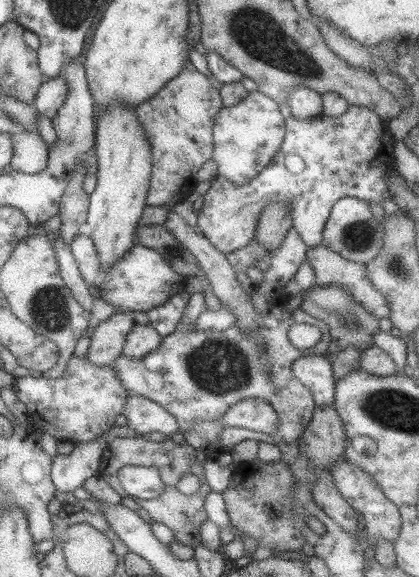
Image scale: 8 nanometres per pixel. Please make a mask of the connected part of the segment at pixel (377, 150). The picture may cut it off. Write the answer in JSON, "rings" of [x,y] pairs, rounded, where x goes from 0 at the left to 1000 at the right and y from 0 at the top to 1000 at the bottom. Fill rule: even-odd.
{"rings":[[[831,180],[831,187],[804,203],[764,198],[747,206],[716,210],[690,201],[680,210],[683,225],[663,269],[649,272],[649,279],[606,310],[594,310],[578,322],[554,321],[530,303],[516,303],[501,312],[501,328],[487,336],[482,359],[468,366],[465,393],[525,438],[563,435],[609,412],[618,369],[644,352],[692,354],[699,395],[726,425],[745,432],[766,421],[773,386],[802,348],[840,341],[876,354],[907,354],[933,341],[916,296],[936,286],[938,243],[926,217],[893,192]]]}

